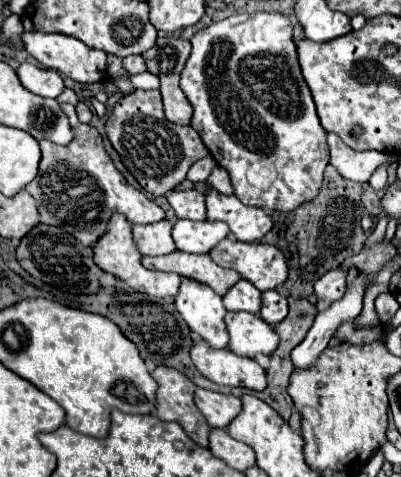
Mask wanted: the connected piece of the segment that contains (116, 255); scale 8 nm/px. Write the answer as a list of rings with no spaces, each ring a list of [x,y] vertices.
[[[115,214],[109,220],[109,232],[93,246],[93,260],[97,262],[97,266],[103,272],[113,274],[115,278],[123,280],[129,288],[133,288],[135,292],[143,292],[143,294],[151,294],[157,298],[173,298],[179,292],[179,284],[181,284],[181,276],[177,274],[169,274],[169,272],[159,272],[159,270],[147,270],[141,264],[141,252],[137,250],[137,244],[133,240],[131,234],[131,224],[125,220],[125,216]]]

